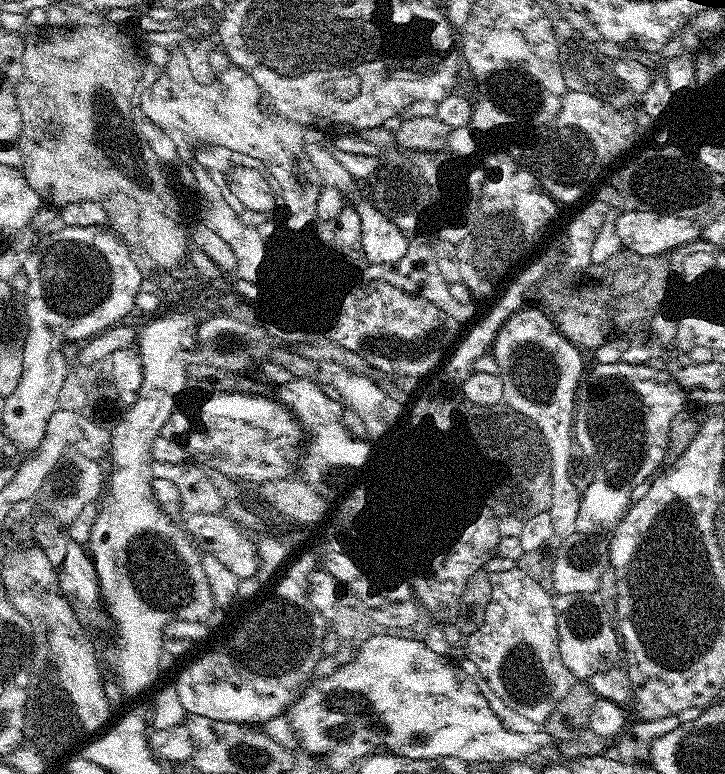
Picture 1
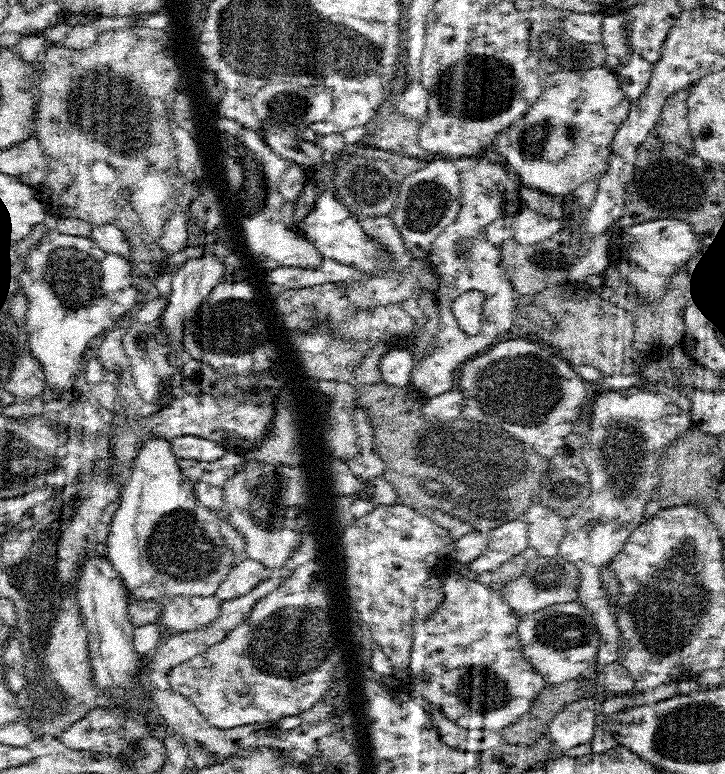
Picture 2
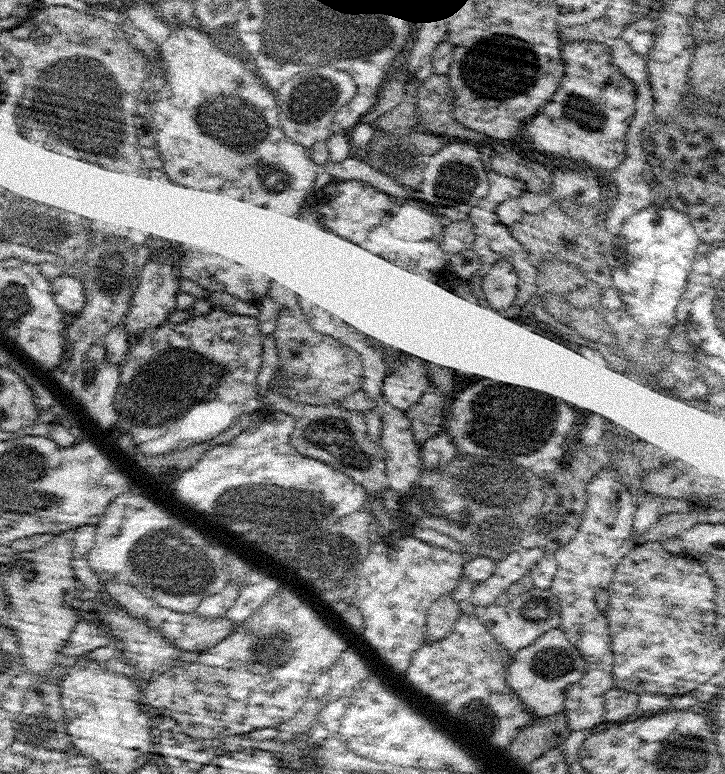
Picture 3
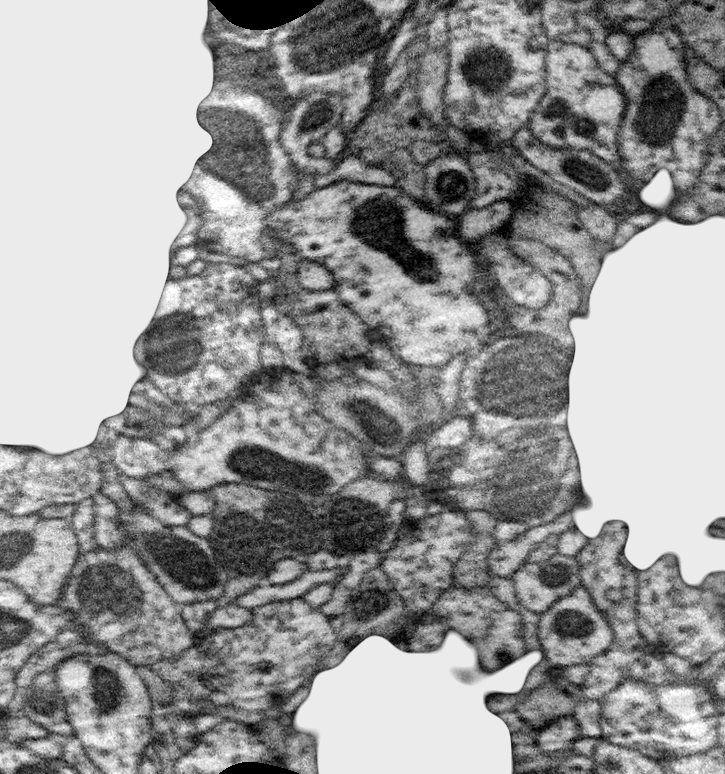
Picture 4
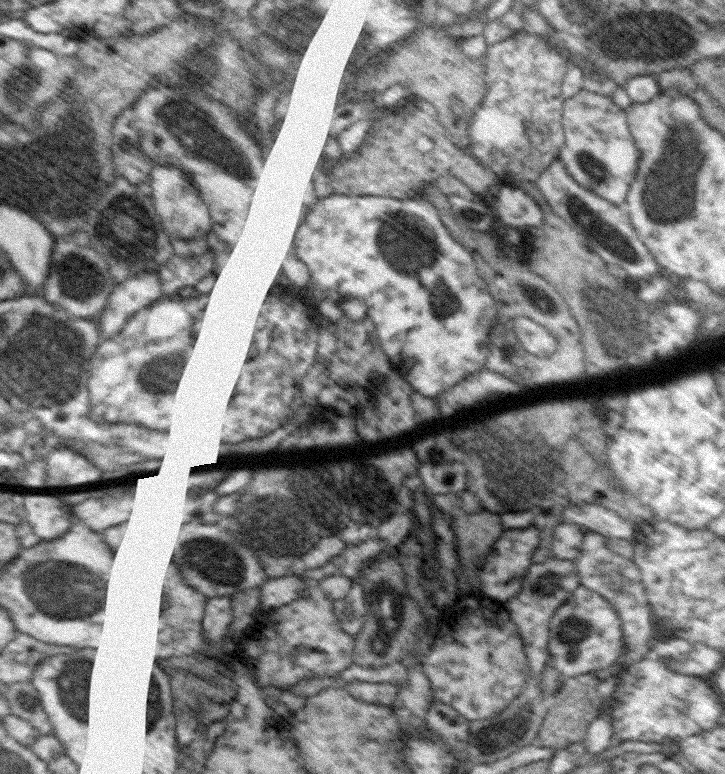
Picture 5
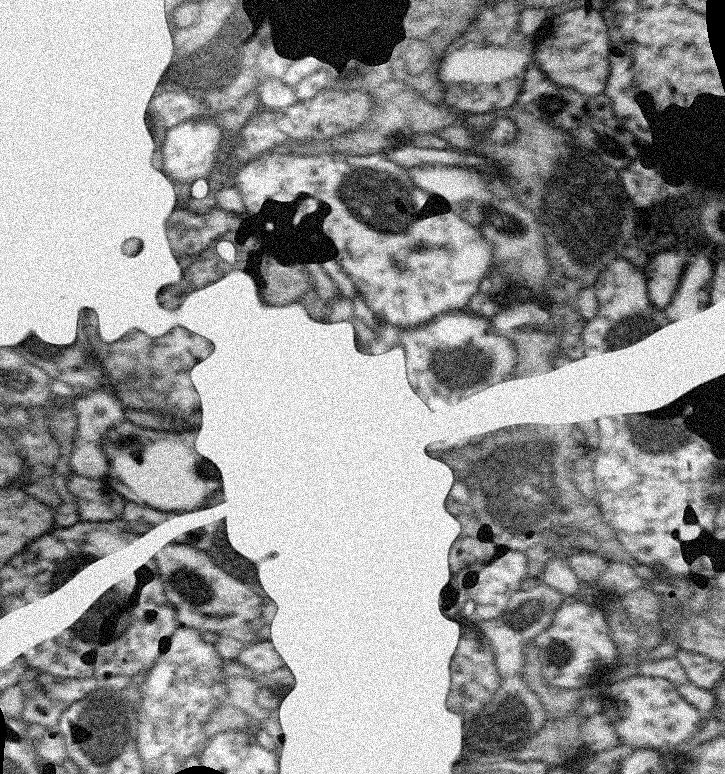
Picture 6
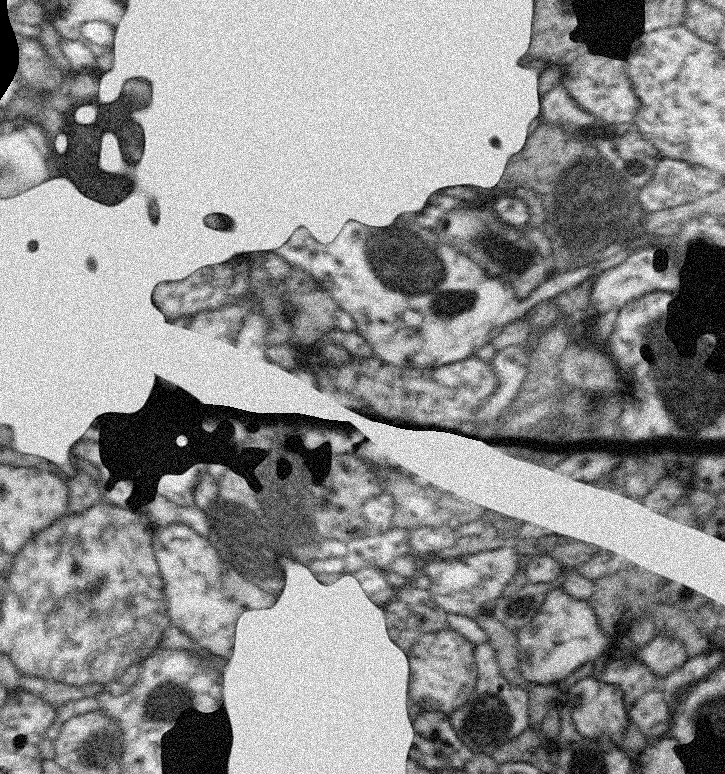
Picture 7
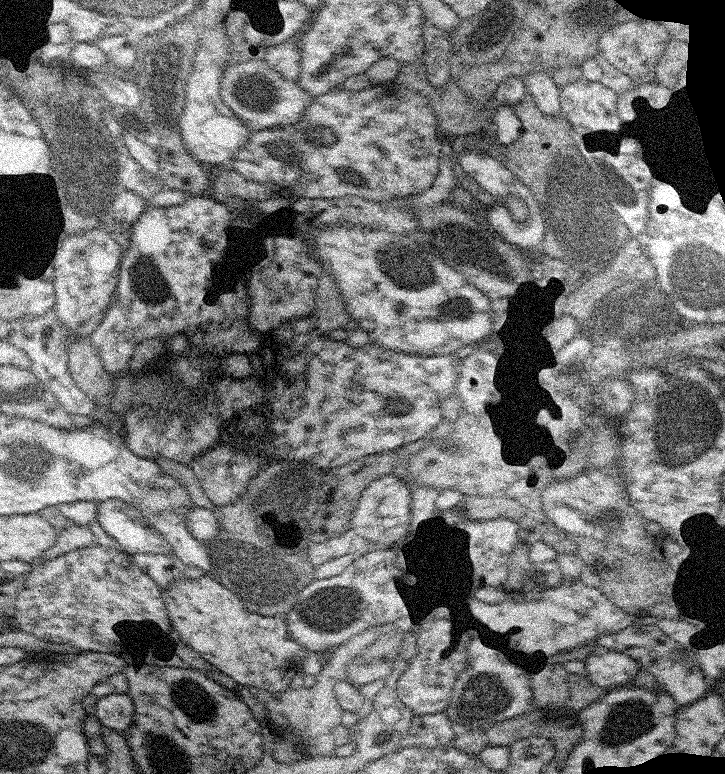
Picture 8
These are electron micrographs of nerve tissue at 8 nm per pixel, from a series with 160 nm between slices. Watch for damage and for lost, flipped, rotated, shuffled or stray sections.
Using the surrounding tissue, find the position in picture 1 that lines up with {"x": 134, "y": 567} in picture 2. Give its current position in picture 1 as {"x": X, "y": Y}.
{"x": 121, "y": 578}

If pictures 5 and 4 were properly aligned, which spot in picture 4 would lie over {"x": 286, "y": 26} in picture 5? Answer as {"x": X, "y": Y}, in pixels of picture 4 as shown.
{"x": 322, "y": 36}

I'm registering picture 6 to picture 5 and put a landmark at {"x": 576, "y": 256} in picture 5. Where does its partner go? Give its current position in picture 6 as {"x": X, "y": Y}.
{"x": 555, "y": 169}

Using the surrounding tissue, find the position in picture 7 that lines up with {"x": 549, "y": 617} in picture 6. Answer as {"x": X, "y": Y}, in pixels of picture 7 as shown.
{"x": 535, "y": 611}

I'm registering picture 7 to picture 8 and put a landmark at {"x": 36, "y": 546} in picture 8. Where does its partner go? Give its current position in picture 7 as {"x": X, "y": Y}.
{"x": 40, "y": 508}

